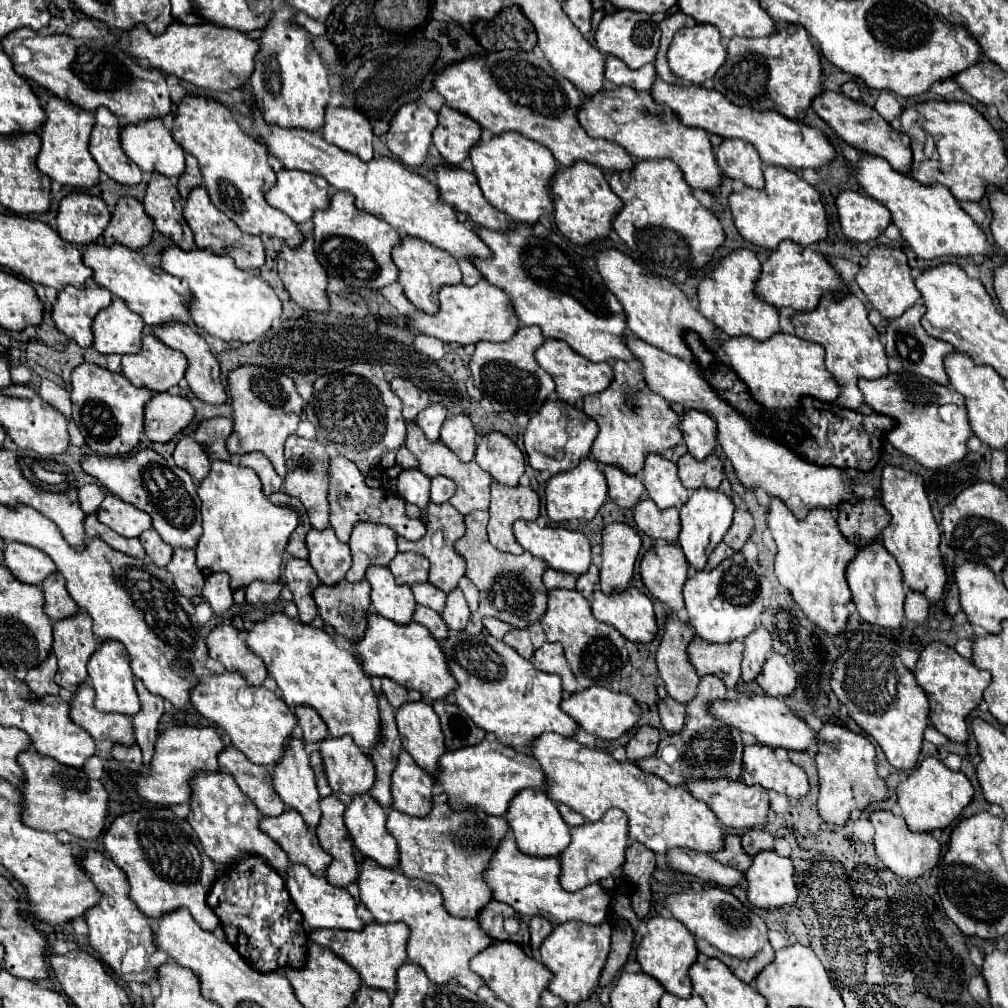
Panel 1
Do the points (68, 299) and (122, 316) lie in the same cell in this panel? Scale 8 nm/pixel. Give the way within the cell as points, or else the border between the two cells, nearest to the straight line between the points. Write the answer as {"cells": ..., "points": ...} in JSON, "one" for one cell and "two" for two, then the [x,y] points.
{"cells":"two","points":[[92,347],[94,342],[92,329],[94,319],[101,310],[108,308],[112,304],[112,295]]}

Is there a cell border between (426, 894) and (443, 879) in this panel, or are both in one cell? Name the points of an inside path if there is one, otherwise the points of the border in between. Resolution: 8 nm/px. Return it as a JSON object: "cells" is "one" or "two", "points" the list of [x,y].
{"cells":"two","points":[[398,869],[407,878],[416,878],[417,880],[423,880],[423,882],[437,886],[441,891],[445,908],[449,914],[462,919],[478,919]]}

